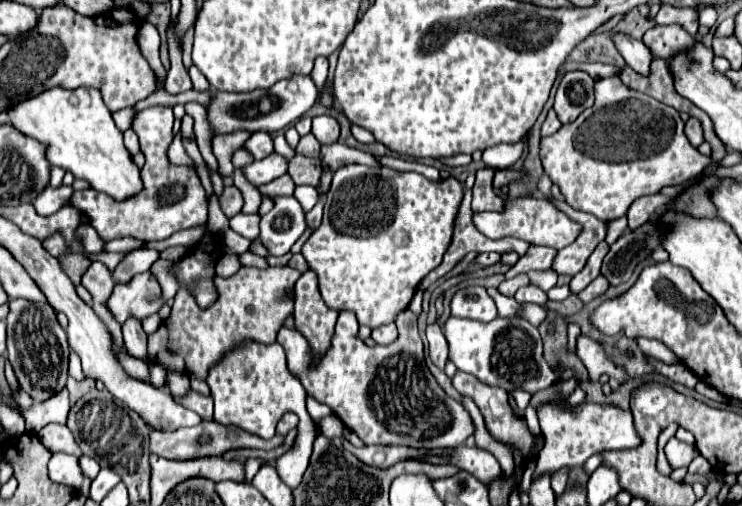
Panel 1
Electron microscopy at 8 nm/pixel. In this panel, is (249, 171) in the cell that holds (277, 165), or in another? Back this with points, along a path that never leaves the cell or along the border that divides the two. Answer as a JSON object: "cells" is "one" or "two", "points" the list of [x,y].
{"cells":"one","points":[[263,167]]}

